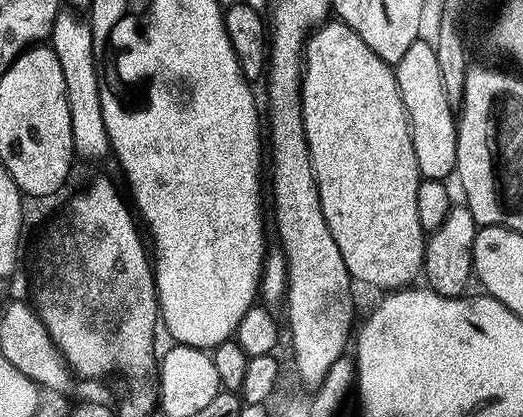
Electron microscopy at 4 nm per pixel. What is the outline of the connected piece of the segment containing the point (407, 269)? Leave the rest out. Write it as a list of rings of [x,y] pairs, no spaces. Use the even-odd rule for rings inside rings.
[[[326,21],[305,44],[301,108],[323,217],[327,217],[339,253],[343,253],[343,265],[358,284],[378,287],[378,292],[408,288],[416,280],[413,278],[422,274],[427,233],[420,227],[418,212],[421,170],[415,161],[409,118],[394,68],[377,57],[347,24]]]

